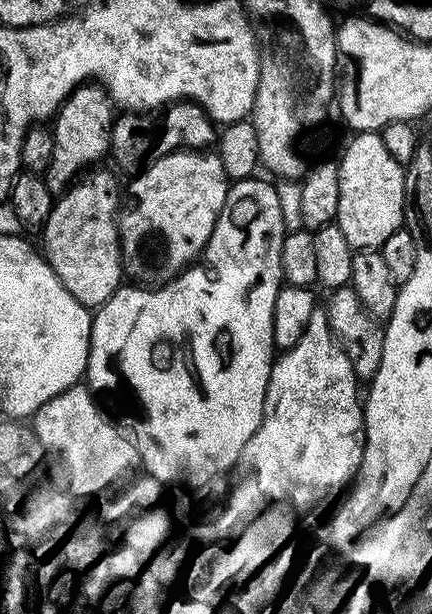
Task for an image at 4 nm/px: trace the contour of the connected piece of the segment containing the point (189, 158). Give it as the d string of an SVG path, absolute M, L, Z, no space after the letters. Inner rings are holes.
M179 149L153 161L151 167L143 166L127 187L125 184L126 200L121 200L117 213L122 270L127 280L138 285L169 281L201 256L228 190L220 157L213 150Z

